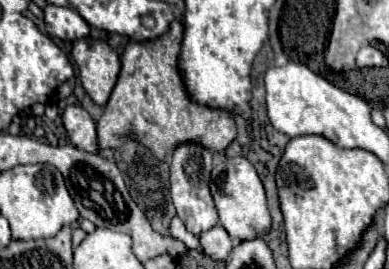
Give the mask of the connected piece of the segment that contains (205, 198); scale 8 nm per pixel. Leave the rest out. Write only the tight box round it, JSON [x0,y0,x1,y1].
[170,142,218,236]

